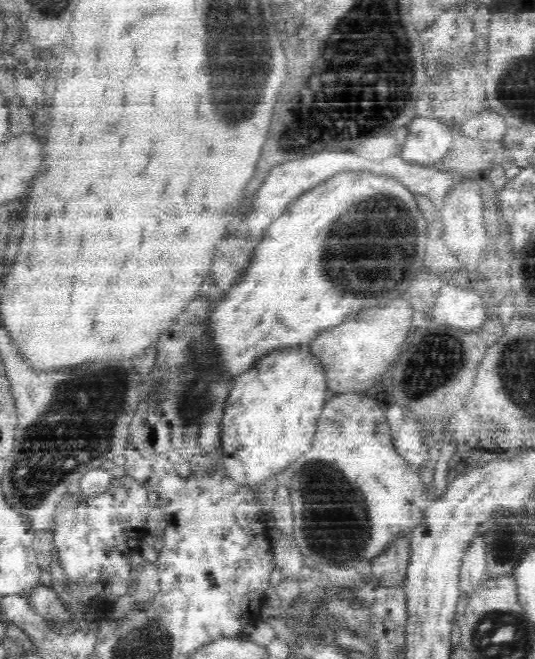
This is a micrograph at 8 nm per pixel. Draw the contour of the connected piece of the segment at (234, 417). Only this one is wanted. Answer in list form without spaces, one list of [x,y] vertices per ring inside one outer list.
[[[310,340],[294,344],[294,348],[276,348],[258,358],[248,372],[240,373],[233,382],[230,398],[222,419],[222,465],[225,471],[240,484],[256,484],[264,478],[280,474],[312,444],[322,409],[331,397],[327,376],[319,356],[311,352]]]

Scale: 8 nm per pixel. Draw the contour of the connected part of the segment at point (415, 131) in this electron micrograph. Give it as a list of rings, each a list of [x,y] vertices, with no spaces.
[[[435,119],[414,120],[398,155],[409,163],[437,166],[452,148],[452,131]]]

